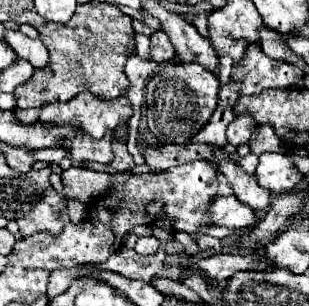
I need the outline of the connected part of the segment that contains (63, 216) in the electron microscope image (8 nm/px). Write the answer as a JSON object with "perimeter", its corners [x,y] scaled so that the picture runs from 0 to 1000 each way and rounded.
{"perimeter":[[[168,618],[149,624],[123,657],[123,670],[84,709],[65,709],[52,729],[65,742],[71,775],[91,775],[110,755],[194,761],[227,729],[227,709],[207,650]]]}

